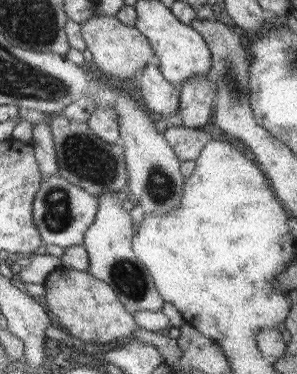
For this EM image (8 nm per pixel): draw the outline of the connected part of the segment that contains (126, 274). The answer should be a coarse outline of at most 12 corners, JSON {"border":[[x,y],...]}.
{"border":[[117,192],[98,194],[81,242],[87,272],[130,315],[162,298],[132,252],[135,225]]}

